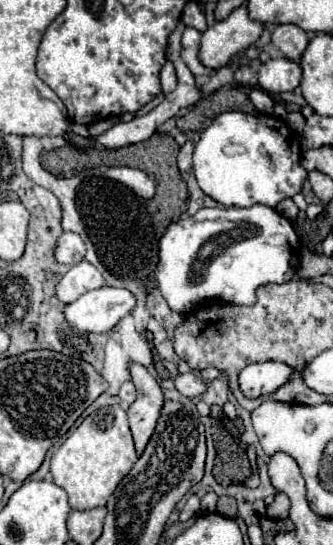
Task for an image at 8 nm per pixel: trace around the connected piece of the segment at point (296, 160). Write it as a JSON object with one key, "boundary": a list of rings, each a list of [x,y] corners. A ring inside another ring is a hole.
{"boundary":[[[227,111],[217,115],[203,131],[193,153],[193,173],[201,191],[225,207],[251,207],[255,203],[275,207],[279,201],[301,193],[307,179],[307,171],[301,167],[299,141],[293,137],[287,123],[273,115],[249,115],[241,111]]]}

